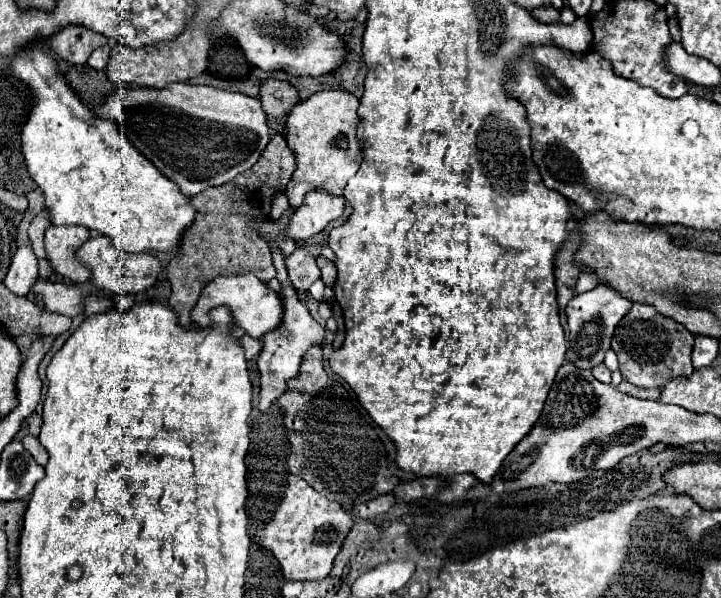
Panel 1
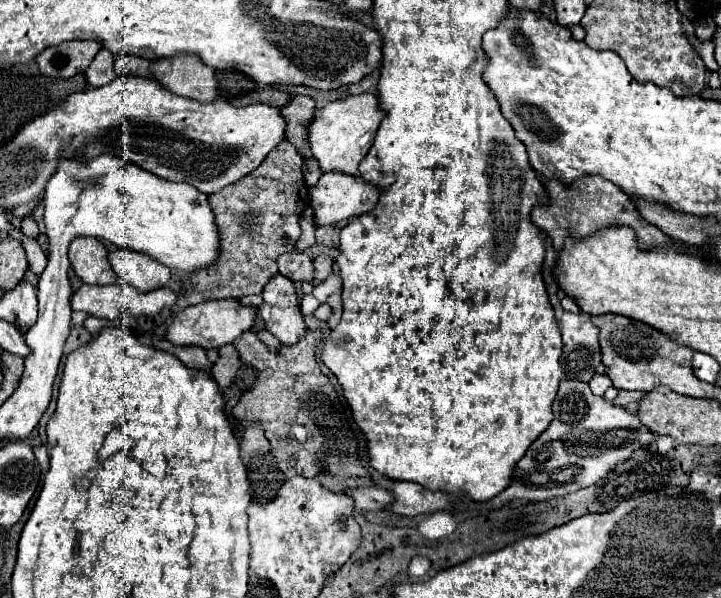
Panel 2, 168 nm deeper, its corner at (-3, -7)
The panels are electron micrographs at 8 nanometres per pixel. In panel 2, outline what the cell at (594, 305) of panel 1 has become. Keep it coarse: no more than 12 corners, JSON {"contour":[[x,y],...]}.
{"contour":[[564,313],[564,375],[588,383],[600,365],[592,317]]}

